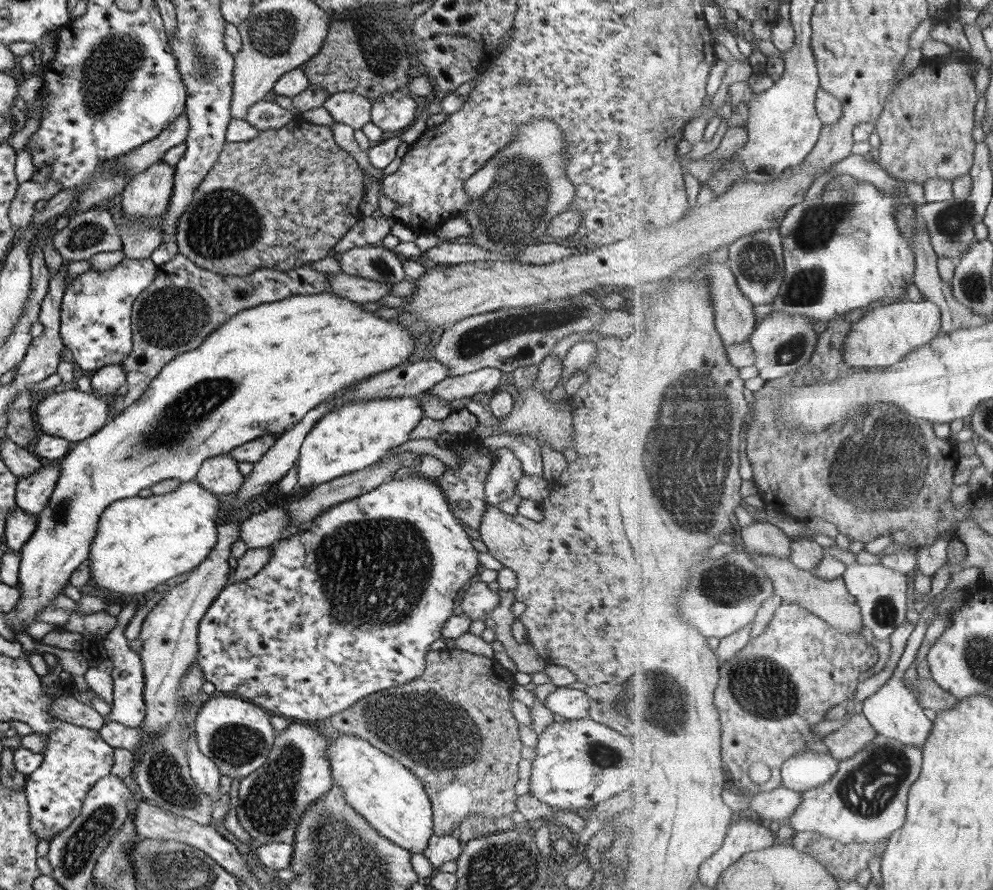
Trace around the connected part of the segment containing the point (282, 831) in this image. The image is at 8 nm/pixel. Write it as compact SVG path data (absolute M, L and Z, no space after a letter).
M287 721L287 728L276 733L273 746L266 754L266 762L240 780L237 790L236 818L254 843L261 846L275 842L293 844L296 821L299 820L301 813L310 802L321 798L321 795L331 787L331 770L325 751L327 751L327 738L308 724Z

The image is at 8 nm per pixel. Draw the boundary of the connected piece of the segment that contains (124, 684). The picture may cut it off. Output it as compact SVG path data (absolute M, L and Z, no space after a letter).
M128 602L125 607L121 608L116 616L116 623L105 638L101 640L104 651L108 654L109 660L112 661L110 677L112 678L112 703L111 712L104 717L105 723L118 722L127 728L139 728L144 720L144 703L142 700L142 690L144 687L144 678L142 675L142 666L135 651L127 646L127 639L123 636L123 629L136 612L133 603Z

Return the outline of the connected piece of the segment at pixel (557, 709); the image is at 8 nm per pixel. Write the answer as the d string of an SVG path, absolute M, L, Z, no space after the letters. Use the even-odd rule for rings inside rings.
M557 686L546 695L544 706L564 719L585 719L588 717L587 699L582 690Z

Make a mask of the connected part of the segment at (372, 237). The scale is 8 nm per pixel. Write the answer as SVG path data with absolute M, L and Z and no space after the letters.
M363 216L337 243L333 246L333 250L328 255L339 256L343 252L353 248L363 246L375 246L380 244L390 232L396 220L393 218L371 218L371 216Z

